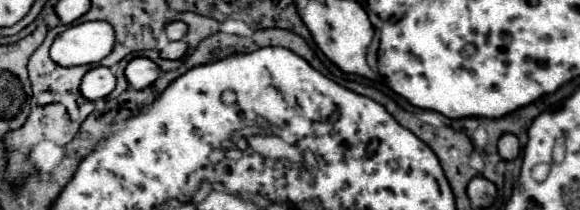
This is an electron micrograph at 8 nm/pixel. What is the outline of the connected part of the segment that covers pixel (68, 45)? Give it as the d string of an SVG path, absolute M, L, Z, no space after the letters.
M107 21L79 23L55 37L51 45L51 59L61 67L99 63L111 53L115 45L115 31Z

